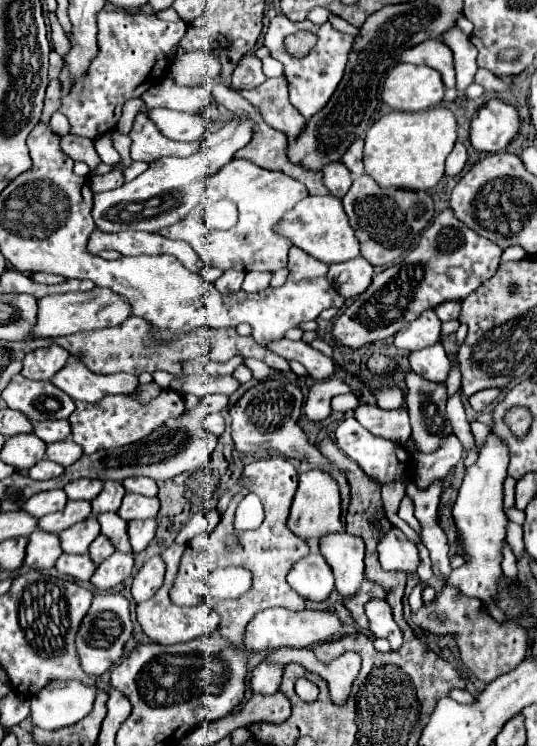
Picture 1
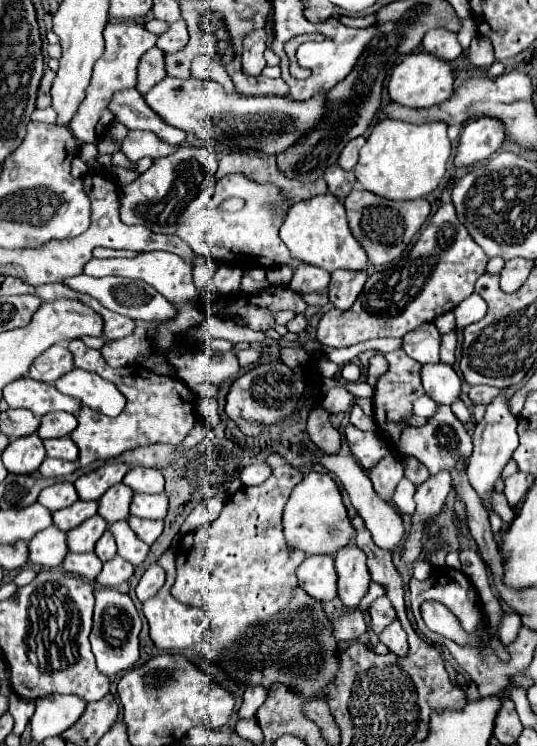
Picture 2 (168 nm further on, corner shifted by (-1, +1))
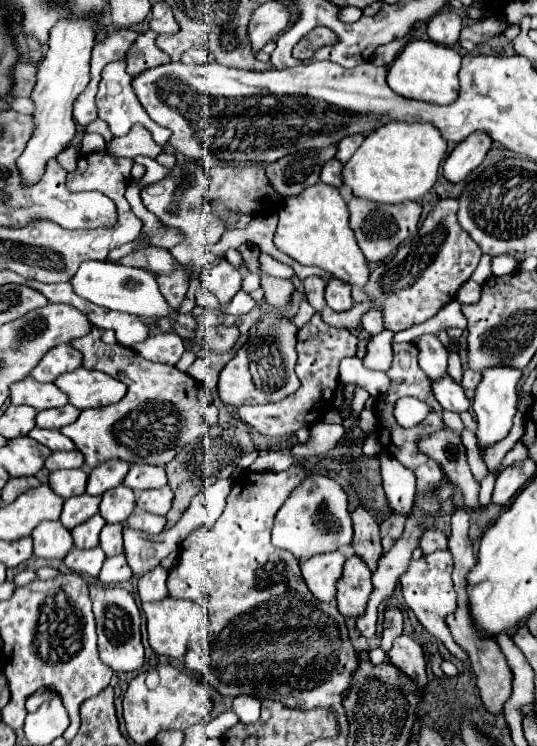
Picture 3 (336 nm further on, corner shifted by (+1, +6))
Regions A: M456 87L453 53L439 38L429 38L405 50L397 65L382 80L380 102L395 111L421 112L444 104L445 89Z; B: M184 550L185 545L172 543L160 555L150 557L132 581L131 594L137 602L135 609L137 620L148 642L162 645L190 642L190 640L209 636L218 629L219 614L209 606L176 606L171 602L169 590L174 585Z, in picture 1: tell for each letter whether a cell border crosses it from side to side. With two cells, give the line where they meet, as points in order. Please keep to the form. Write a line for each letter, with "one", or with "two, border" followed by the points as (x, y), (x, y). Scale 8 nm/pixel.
A: two, border (398, 62), (418, 63), (433, 67), (441, 76), (445, 88)
B: two, border (158, 555), (165, 565), (163, 581), (151, 597), (137, 603)

